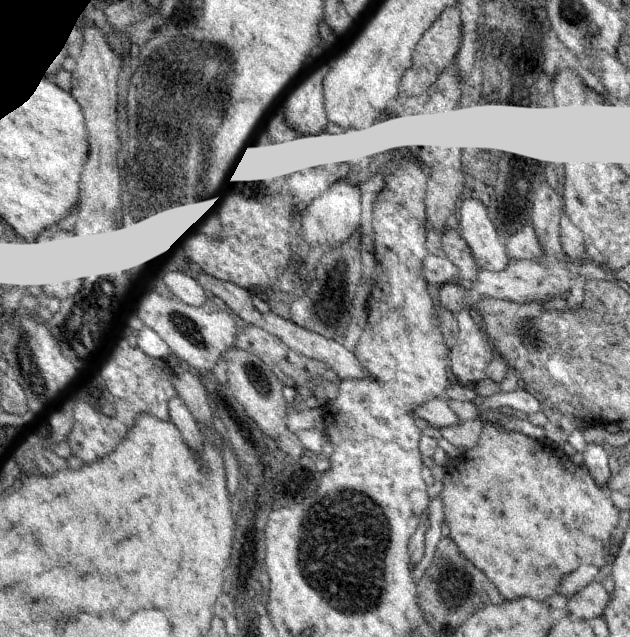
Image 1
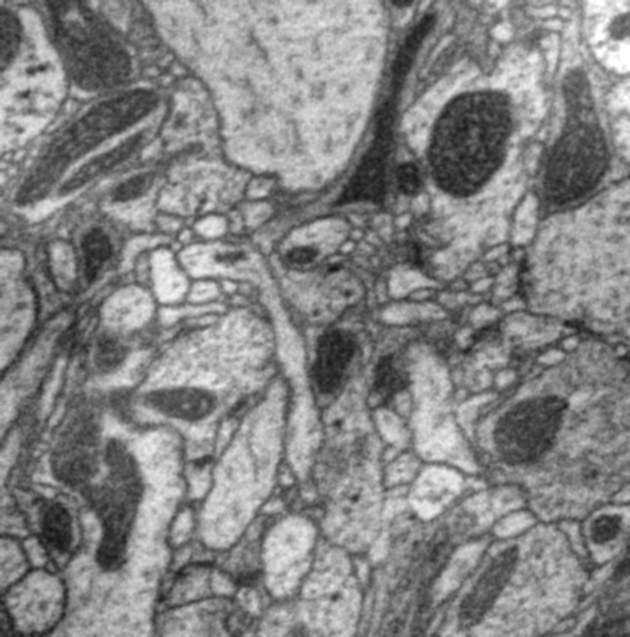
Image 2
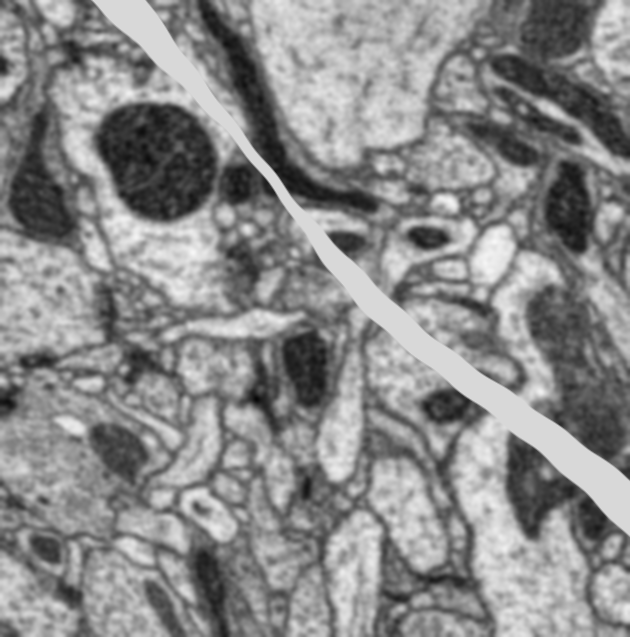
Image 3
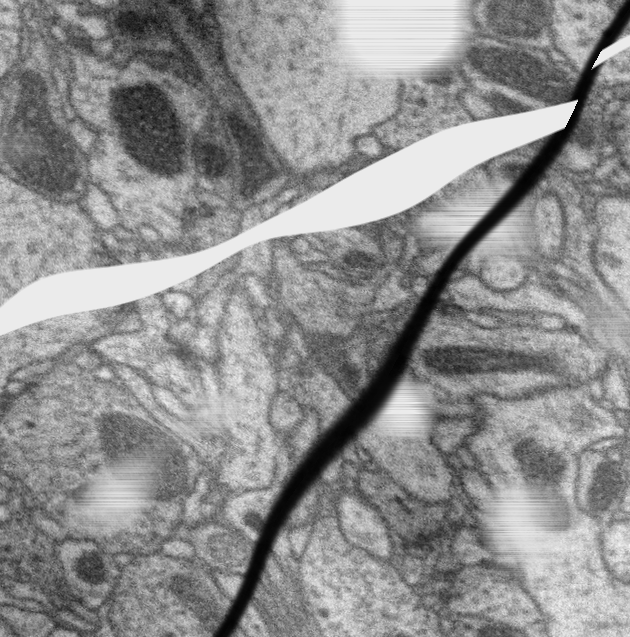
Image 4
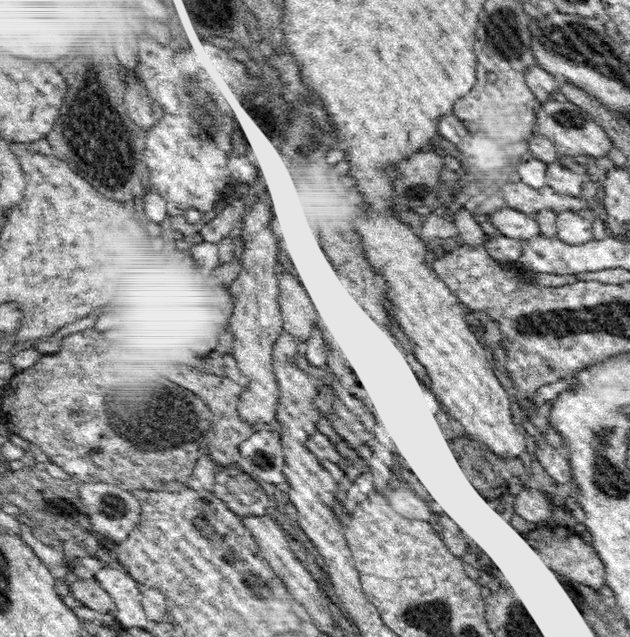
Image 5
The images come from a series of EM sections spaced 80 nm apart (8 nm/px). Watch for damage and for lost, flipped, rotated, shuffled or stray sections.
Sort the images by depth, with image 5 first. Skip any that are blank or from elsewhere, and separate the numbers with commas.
5, 4, 2, 3, 1

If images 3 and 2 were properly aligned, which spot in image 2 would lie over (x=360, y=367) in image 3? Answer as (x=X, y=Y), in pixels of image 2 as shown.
(x=279, y=365)

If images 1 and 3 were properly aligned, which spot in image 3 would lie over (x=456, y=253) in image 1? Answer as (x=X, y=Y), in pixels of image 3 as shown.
(x=224, y=484)

